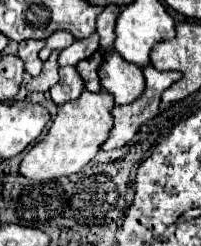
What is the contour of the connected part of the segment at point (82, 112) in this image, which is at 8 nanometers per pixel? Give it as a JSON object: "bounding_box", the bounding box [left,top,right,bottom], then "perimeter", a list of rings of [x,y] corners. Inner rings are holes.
{"bounding_box":[20,52,114,180],"perimeter":[[[94,52],[90,58],[76,64],[78,74],[84,80],[84,92],[78,100],[66,102],[58,108],[58,116],[54,124],[50,126],[48,134],[26,152],[26,156],[20,162],[20,174],[30,180],[58,180],[60,176],[70,176],[80,172],[100,150],[100,146],[106,142],[110,130],[112,130],[112,106],[114,98],[110,98],[106,92],[100,92],[100,80],[98,80],[98,68],[102,64],[102,52]],[[98,92],[98,94],[94,94]]]}

